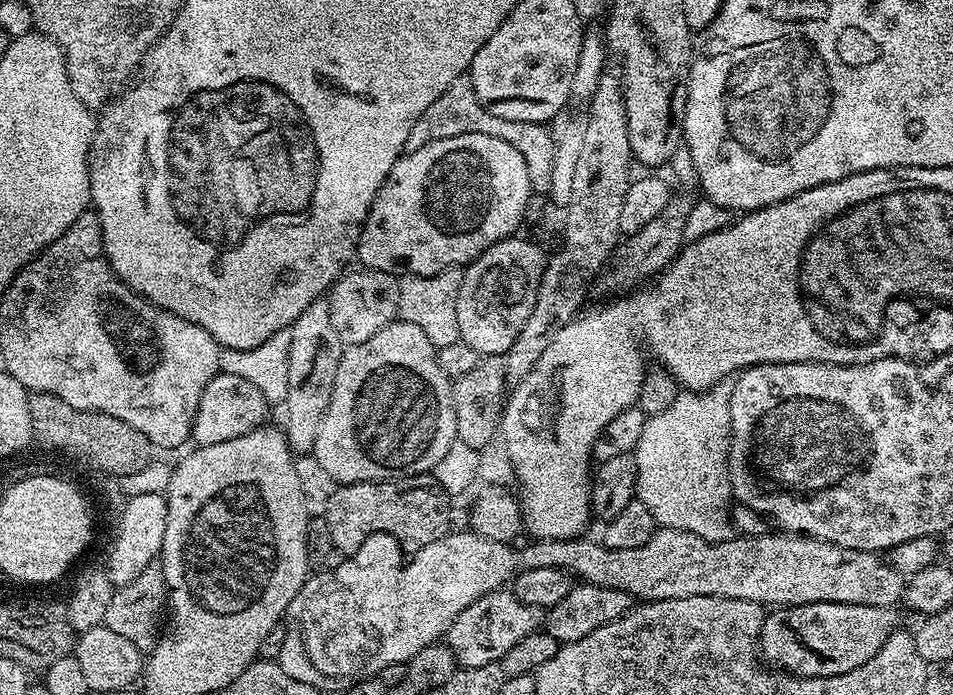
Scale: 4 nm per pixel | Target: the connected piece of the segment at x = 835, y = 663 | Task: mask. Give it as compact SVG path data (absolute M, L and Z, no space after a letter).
M790 604L769 611L760 631L758 652L773 669L791 672L793 676L837 676L846 670L858 670L862 662L870 662L878 650L901 627L895 607L862 606L861 604Z

